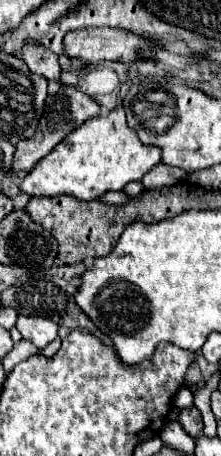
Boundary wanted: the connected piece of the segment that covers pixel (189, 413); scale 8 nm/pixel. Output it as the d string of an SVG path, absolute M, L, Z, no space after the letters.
M192 406L192 408L186 408L186 410L180 410L178 422L184 426L184 430L186 430L192 438L200 436L200 432L202 432L202 428L204 428L202 416L200 416L198 408L194 408L194 406Z

